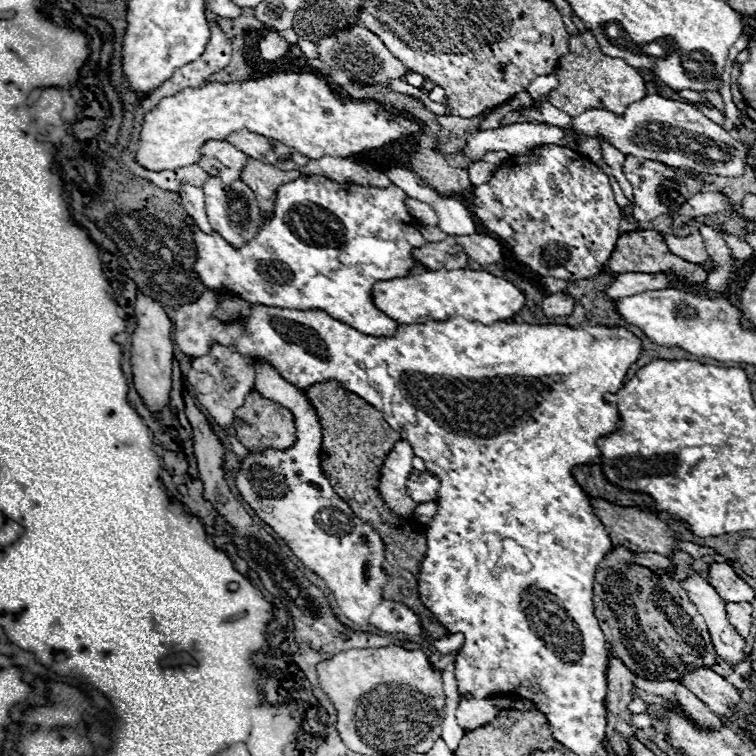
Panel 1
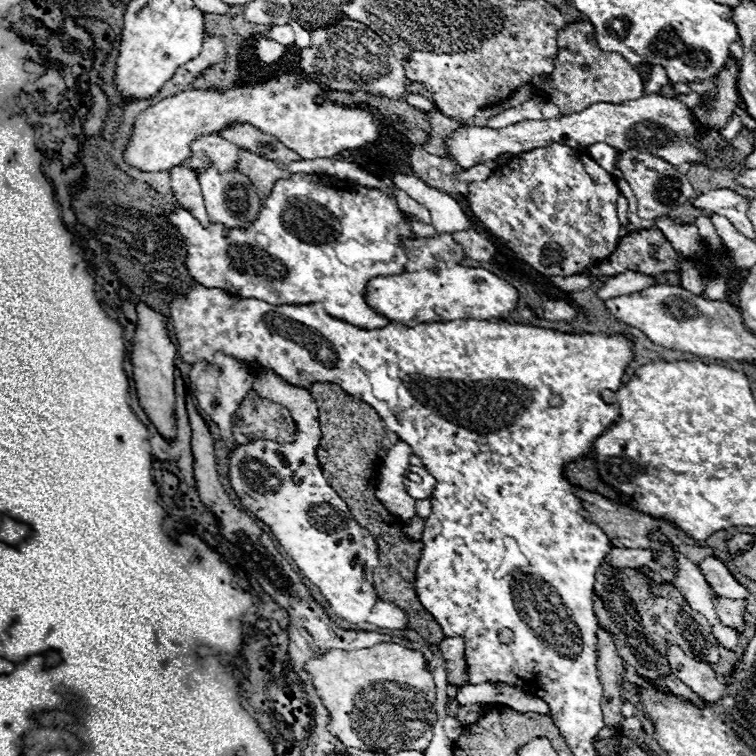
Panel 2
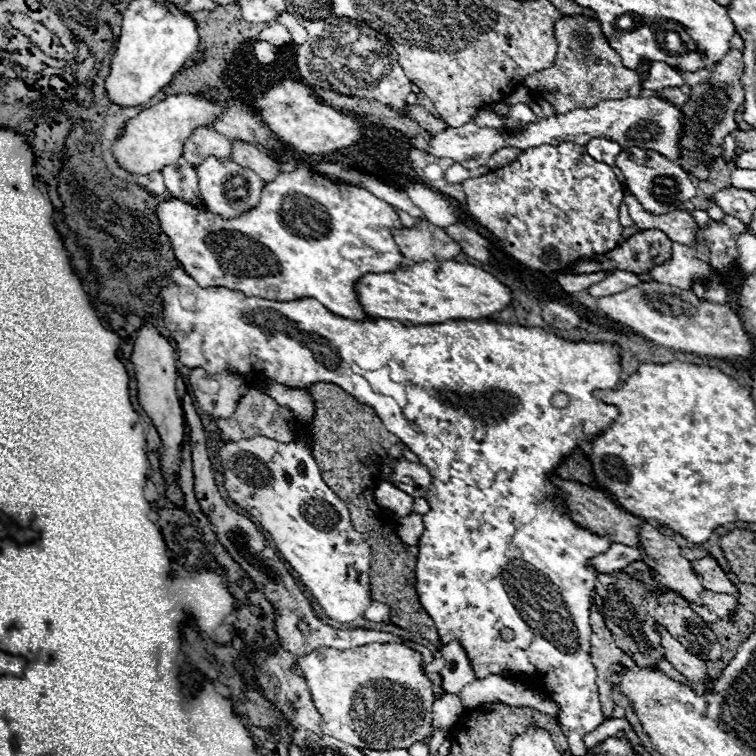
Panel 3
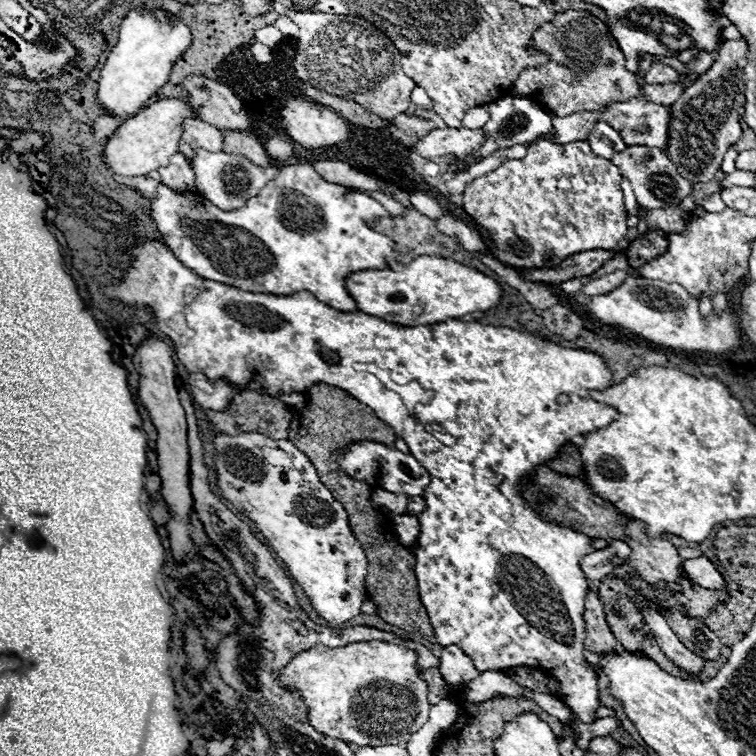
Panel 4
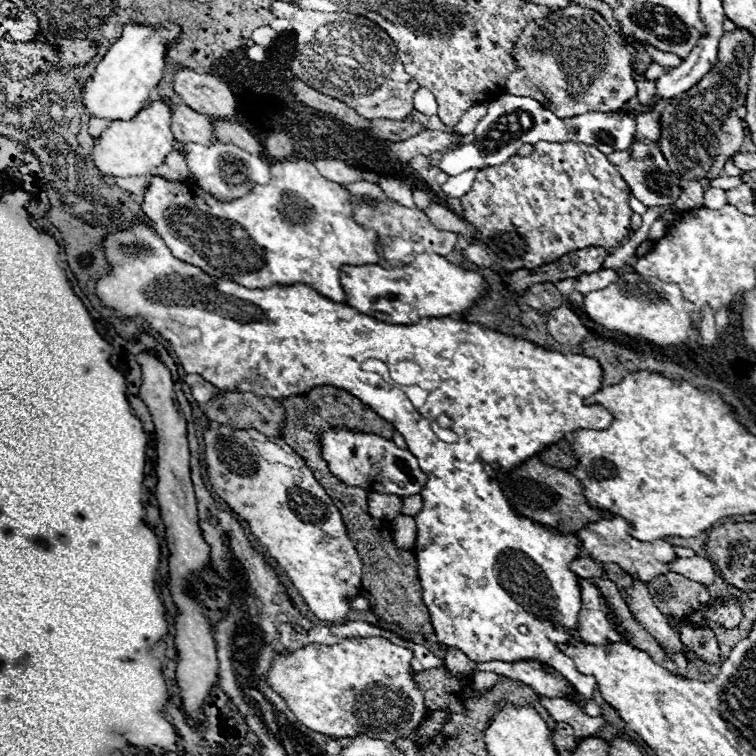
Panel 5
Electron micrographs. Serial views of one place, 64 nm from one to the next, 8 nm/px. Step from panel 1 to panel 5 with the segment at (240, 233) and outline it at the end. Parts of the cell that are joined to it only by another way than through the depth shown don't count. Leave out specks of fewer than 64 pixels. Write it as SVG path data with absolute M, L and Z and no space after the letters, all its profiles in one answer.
M214 140L208 146L204 146L204 144L182 144L180 152L184 154L184 160L190 168L192 180L200 188L204 188L206 192L210 192L218 198L224 198L224 200L244 196L252 188L252 182L266 184L270 180L268 162L264 162L258 156L250 156L250 152L246 152L234 144L222 144L220 140Z

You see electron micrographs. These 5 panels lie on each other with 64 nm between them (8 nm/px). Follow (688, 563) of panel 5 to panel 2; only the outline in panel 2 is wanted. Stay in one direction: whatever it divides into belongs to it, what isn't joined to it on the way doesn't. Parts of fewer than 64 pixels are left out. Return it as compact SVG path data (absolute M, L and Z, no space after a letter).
M708 556L706 560L698 562L700 572L704 574L706 582L710 584L710 588L722 596L722 598L734 598L734 600L744 600L748 598L748 590L744 586L740 586L734 576L728 572L728 568L716 560L714 556Z

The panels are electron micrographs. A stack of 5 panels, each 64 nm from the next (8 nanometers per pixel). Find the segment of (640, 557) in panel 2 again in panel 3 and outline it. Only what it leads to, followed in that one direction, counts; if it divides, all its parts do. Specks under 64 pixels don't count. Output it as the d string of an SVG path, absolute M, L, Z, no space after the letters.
M612 542L610 548L602 554L602 556L594 556L594 560L590 560L590 566L594 568L596 576L602 572L614 572L614 570L622 570L624 566L640 560L640 550L632 548L632 546L624 546L618 542Z

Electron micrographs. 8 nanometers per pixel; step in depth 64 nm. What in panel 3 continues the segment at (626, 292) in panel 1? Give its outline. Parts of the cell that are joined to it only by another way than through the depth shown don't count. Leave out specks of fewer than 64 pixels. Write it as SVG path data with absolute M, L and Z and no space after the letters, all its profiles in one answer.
M618 270L618 272L614 272L614 274L610 274L606 280L592 284L592 286L588 288L588 294L592 294L594 298L602 298L602 296L610 296L610 294L622 292L624 288L634 286L634 284L640 284L640 278L638 278L634 272Z

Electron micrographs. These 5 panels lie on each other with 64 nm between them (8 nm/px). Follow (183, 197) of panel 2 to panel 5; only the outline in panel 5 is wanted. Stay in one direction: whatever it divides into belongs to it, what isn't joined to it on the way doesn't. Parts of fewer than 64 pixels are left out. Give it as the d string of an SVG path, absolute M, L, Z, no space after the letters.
M174 150L174 152L170 152L166 156L164 164L160 164L156 168L156 174L166 178L166 180L186 180L186 178L190 178L186 160L184 160L184 156L178 150Z

